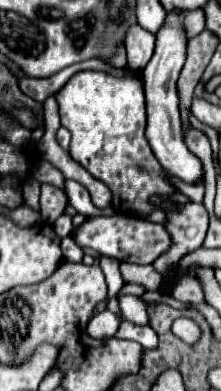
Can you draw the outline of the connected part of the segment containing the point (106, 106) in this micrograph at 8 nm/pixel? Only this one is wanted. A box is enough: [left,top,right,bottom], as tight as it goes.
[57,72,179,216]

